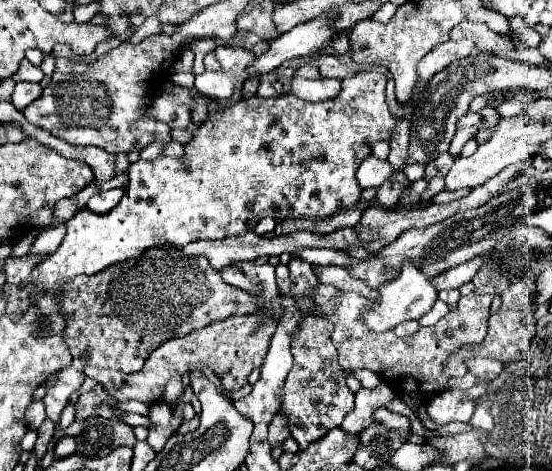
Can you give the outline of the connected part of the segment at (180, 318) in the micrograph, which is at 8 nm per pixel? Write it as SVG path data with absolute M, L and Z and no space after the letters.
M153 246L145 250L139 258L123 260L121 264L109 266L93 276L75 276L63 290L55 296L59 304L59 312L65 316L65 332L63 342L67 344L73 358L83 358L89 366L121 370L126 374L139 372L149 352L159 348L169 338L185 336L197 328L205 328L211 322L225 320L233 314L253 314L266 302L279 296L279 288L275 282L275 268L271 264L255 264L255 262L237 262L237 266L245 272L247 278L263 286L259 296L253 296L233 288L223 282L221 274L209 264L205 256L185 256L181 250L173 246Z

